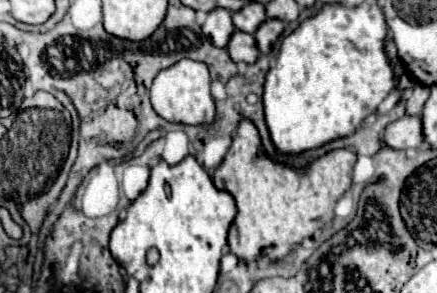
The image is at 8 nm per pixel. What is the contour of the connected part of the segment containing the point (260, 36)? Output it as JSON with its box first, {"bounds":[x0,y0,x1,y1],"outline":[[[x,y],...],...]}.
{"bounds":[255,19,283,53],"outline":[[[265,19],[257,33],[255,33],[255,41],[261,53],[269,53],[271,51],[271,43],[275,43],[275,39],[283,33],[283,21],[277,19]]]}

